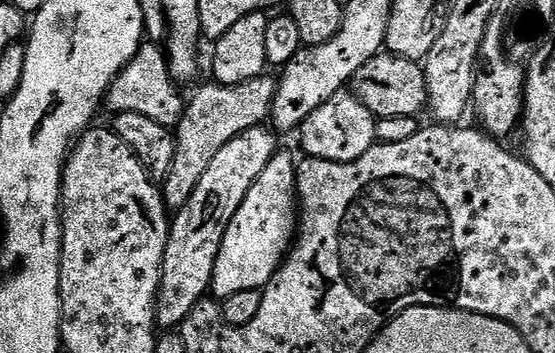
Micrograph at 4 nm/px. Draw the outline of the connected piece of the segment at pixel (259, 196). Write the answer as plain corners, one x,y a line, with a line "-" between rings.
277,151
273,159
265,163
265,171
257,175
253,187
249,187
249,195
245,195
241,207
237,207
237,215
233,215
225,239
221,239
221,251
213,267
210,288
216,298
228,297
236,291
263,289
279,270
297,233
296,168
296,158

